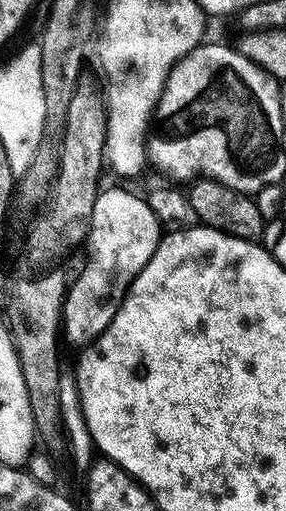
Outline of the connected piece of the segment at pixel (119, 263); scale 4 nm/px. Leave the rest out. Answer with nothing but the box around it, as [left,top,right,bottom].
[61,187,162,349]

